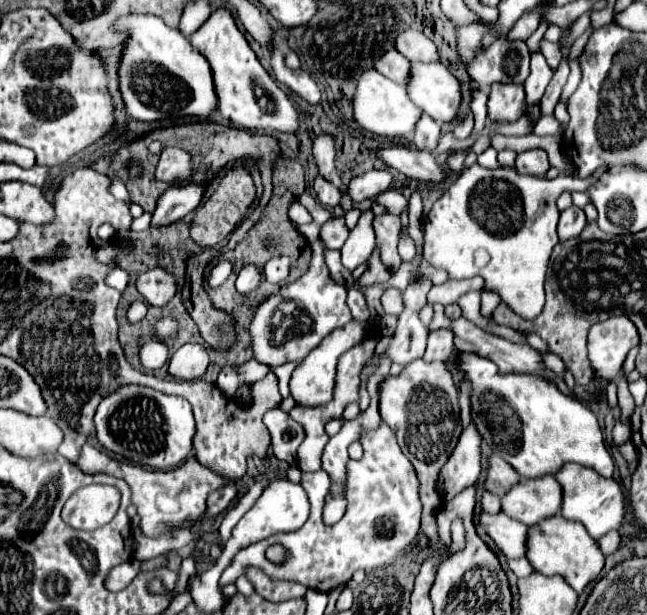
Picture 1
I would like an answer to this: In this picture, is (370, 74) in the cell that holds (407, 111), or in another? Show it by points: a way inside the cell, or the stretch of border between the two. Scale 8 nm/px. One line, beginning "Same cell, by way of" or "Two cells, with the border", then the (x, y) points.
Same cell, by way of (390, 92)

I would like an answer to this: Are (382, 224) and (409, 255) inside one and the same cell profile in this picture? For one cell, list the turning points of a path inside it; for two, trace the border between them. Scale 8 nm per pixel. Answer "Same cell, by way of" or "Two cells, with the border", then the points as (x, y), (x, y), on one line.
Two cells, with the border (402, 233), (400, 235), (400, 238), (398, 239), (398, 253), (401, 257), (402, 262)

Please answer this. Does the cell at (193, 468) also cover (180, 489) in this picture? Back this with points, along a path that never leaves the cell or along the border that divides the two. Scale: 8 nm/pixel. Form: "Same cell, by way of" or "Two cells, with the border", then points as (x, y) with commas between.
Same cell, by way of (178, 485)

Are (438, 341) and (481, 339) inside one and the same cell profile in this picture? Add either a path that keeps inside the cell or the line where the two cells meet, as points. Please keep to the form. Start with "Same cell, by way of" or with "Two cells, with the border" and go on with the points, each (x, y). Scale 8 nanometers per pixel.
Two cells, with the border (429, 332), (451, 331), (453, 333), (454, 338), (454, 347), (456, 348), (456, 351), (458, 351)

